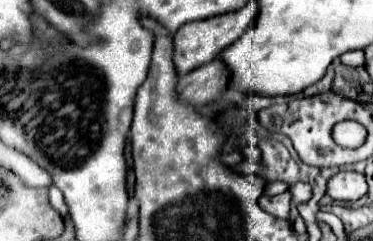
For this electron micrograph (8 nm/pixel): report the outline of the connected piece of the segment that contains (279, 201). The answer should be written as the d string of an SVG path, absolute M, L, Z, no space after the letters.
M285 191L281 195L275 195L275 197L261 197L259 199L259 205L261 209L265 209L267 213L279 217L279 219L287 219L289 217L289 209L291 209L291 193Z

